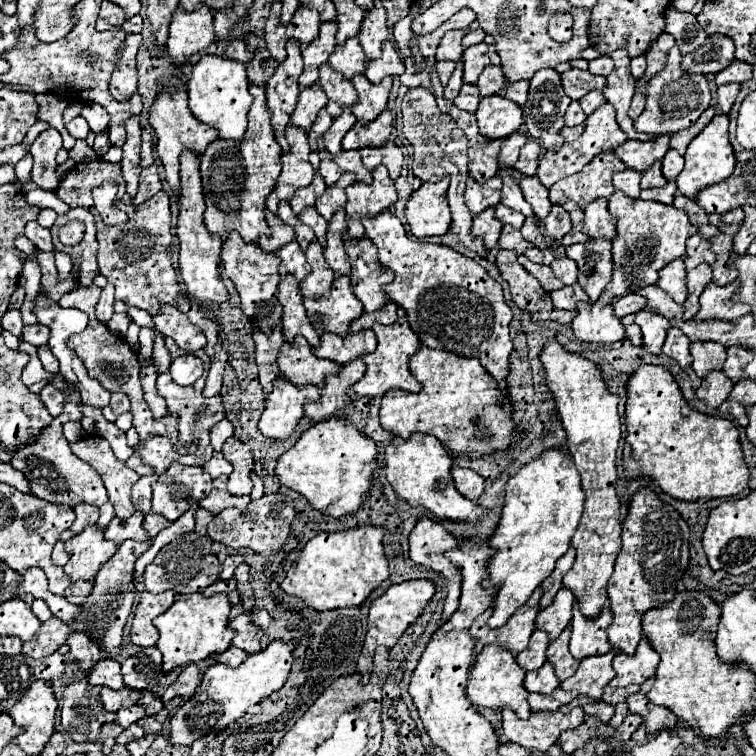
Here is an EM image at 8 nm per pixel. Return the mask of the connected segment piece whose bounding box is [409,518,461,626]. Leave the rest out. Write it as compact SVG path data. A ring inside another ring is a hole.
M421 518L409 536L409 556L415 564L423 564L429 570L437 570L447 578L447 598L443 604L443 614L439 626L451 618L459 606L461 572L443 556L447 550L459 546L459 540L449 534L441 524Z

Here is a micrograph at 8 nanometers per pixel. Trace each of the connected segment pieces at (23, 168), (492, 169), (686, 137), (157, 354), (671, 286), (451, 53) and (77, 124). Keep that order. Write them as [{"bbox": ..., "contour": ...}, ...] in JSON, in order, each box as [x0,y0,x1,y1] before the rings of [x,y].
[{"bbox":[15,154,33,182],"contour":[[[27,154],[23,160],[19,160],[17,162],[17,166],[15,166],[15,174],[17,174],[17,178],[21,178],[21,180],[27,180],[27,182],[31,182],[31,166],[33,166],[33,156],[31,154]]]},{"bbox":[469,138,503,182],"contour":[[[503,138],[499,140],[487,140],[481,144],[475,144],[469,148],[469,174],[477,182],[485,182],[491,176],[497,174],[497,154],[503,144]]]},{"bbox":[671,108,715,156],"contour":[[[707,108],[705,114],[701,114],[701,120],[697,120],[697,124],[693,124],[693,126],[681,130],[681,132],[675,132],[671,136],[671,148],[675,148],[683,156],[685,154],[685,148],[689,146],[689,142],[711,122],[713,116],[715,116],[715,108]]]},{"bbox":[153,332,171,374],"contour":[[[155,332],[153,364],[155,364],[155,368],[157,368],[157,374],[163,374],[163,372],[169,368],[169,364],[171,364],[171,354],[169,354],[169,350],[167,350],[167,346],[165,346],[165,340],[163,340],[163,336],[161,336],[159,332]]]},{"bbox":[657,258,687,304],"contour":[[[677,258],[669,262],[665,268],[659,270],[659,280],[657,286],[663,288],[677,304],[683,304],[687,298],[687,288],[685,288],[685,266],[683,260]]]},{"bbox":[435,30,463,60],"contour":[[[451,30],[447,32],[443,38],[441,38],[441,44],[437,48],[437,54],[435,58],[437,60],[461,60],[461,54],[463,54],[463,46],[461,46],[461,38],[463,38],[463,30]]]},{"bbox":[65,116,91,138],"contour":[[[75,116],[65,128],[73,138],[87,138],[87,134],[91,132],[89,126],[87,126],[87,120],[83,116]]]}]

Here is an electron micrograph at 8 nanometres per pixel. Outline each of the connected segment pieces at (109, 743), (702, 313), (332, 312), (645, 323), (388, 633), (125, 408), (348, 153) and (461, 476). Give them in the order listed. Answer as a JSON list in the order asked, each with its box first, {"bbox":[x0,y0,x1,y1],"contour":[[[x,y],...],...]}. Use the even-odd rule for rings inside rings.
[{"bbox":[99,722,121,754],"contour":[[[111,722],[111,724],[103,724],[103,730],[101,730],[101,734],[99,734],[99,742],[103,744],[103,752],[105,754],[109,754],[111,752],[111,748],[113,748],[113,744],[115,744],[115,738],[121,734],[121,726],[119,724],[115,724],[115,722]]]},{"bbox":[693,282,751,322],"contour":[[[737,282],[727,284],[727,286],[717,286],[709,284],[705,286],[701,294],[701,308],[693,316],[693,320],[727,320],[727,322],[737,322],[741,316],[749,314],[751,308],[747,304],[737,304],[731,302],[733,288],[737,288]]]},{"bbox":[305,276,363,336],"contour":[[[349,276],[335,278],[331,294],[323,300],[305,298],[305,308],[317,334],[333,332],[337,336],[347,336],[351,322],[363,314],[363,304],[353,294]]]},{"bbox":[635,310,671,354],"contour":[[[647,310],[637,312],[635,324],[643,332],[643,348],[647,352],[651,352],[651,354],[661,354],[665,332],[671,328],[671,324],[663,316],[653,314],[653,312],[647,312]]]},{"bbox":[357,580,435,674],"contour":[[[409,580],[409,582],[389,586],[379,598],[375,598],[371,602],[369,618],[367,618],[369,630],[367,630],[367,636],[365,636],[365,642],[363,642],[363,652],[361,652],[359,662],[357,662],[357,672],[359,674],[371,672],[371,662],[373,662],[375,648],[377,646],[391,648],[401,638],[401,634],[407,630],[407,626],[417,620],[417,616],[423,612],[425,604],[431,600],[433,594],[435,594],[435,586],[433,586],[431,580]]]},{"bbox":[111,392,129,416],"contour":[[[121,392],[111,394],[111,410],[117,416],[123,414],[123,412],[129,412],[129,396],[127,394],[121,394]]]},{"bbox":[333,150,371,184],"contour":[[[345,150],[341,156],[335,156],[333,160],[343,172],[353,172],[357,176],[357,182],[363,182],[363,184],[371,182],[371,172],[365,170],[359,150]]]},{"bbox":[453,466,485,500],"contour":[[[455,466],[453,468],[453,480],[455,480],[455,486],[459,488],[459,492],[465,494],[465,498],[469,498],[469,500],[477,500],[483,494],[485,480],[471,468]]]}]

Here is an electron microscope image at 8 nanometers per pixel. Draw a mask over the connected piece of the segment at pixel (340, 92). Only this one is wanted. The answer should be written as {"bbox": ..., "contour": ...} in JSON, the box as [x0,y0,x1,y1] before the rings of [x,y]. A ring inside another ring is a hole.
{"bbox":[319,64,357,118],"contour":[[[323,64],[319,68],[319,86],[327,94],[327,112],[337,118],[343,108],[353,108],[357,102],[357,92],[349,80],[345,80],[339,72],[333,72],[329,64]]]}

